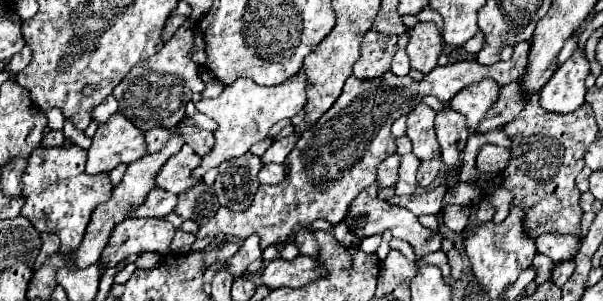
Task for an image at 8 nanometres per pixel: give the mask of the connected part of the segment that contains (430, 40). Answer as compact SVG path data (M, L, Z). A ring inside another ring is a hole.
M416 23L414 27L408 27L408 47L406 53L410 57L412 69L420 73L428 73L436 67L438 55L442 53L442 41L438 43L438 27L436 23Z

